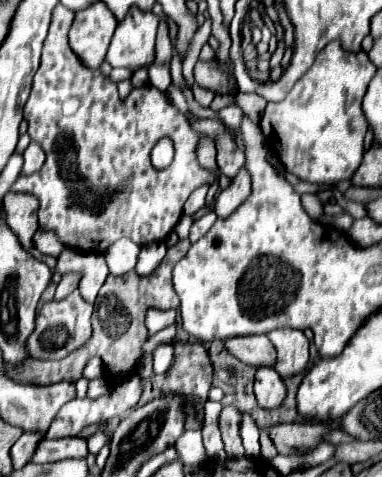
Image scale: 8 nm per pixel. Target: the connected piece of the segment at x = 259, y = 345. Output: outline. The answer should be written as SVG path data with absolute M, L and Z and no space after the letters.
M242 336L242 338L228 338L224 342L224 350L228 350L232 356L242 360L250 366L274 366L276 364L276 352L270 344L268 336Z

